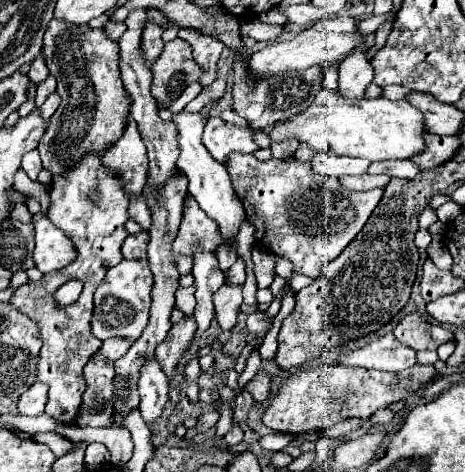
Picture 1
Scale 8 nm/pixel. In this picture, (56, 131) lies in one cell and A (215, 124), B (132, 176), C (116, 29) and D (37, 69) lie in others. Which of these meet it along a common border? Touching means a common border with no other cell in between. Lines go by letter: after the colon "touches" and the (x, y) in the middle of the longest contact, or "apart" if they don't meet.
A: apart
B: touches (118, 137)
C: touches (108, 36)
D: touches (45, 63)

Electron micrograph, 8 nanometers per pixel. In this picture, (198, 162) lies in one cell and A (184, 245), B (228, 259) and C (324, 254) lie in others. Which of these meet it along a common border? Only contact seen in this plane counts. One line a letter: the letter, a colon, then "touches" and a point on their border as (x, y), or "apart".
A: touches (208, 216)
B: touches (229, 248)
C: touches (234, 190)

